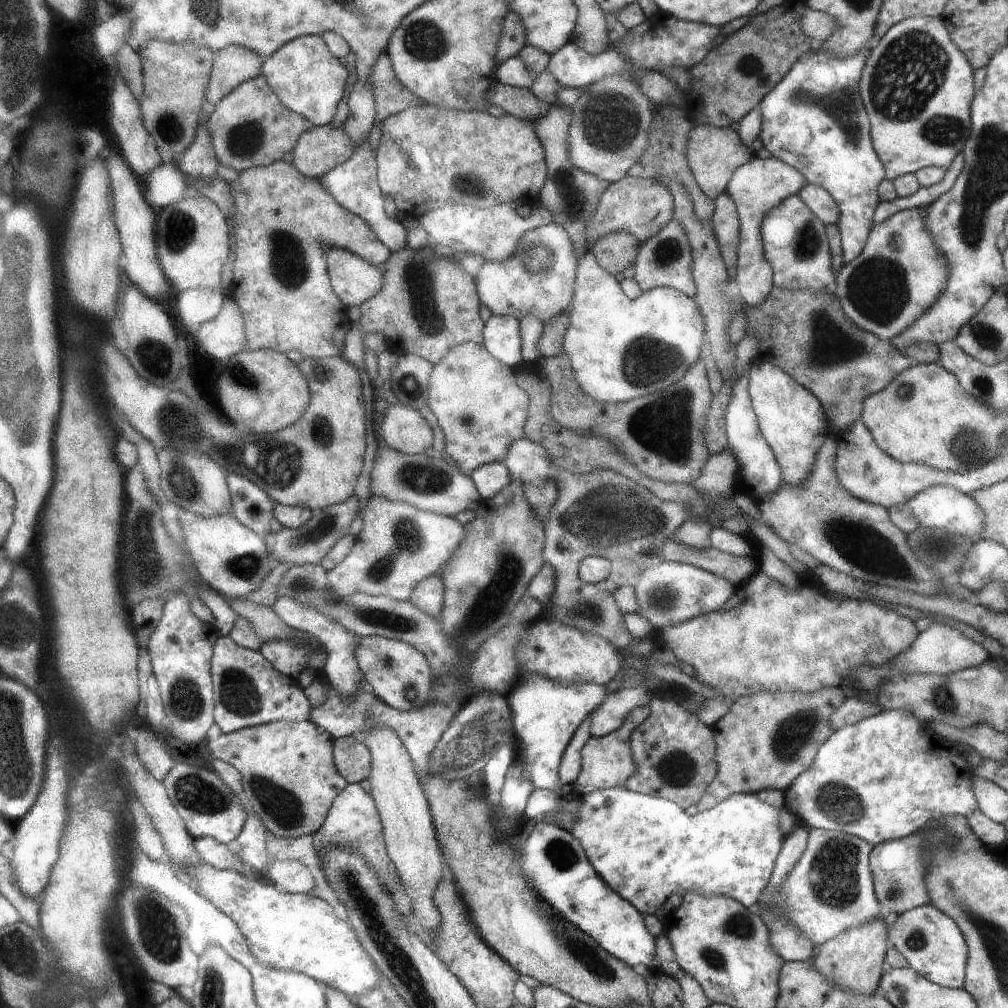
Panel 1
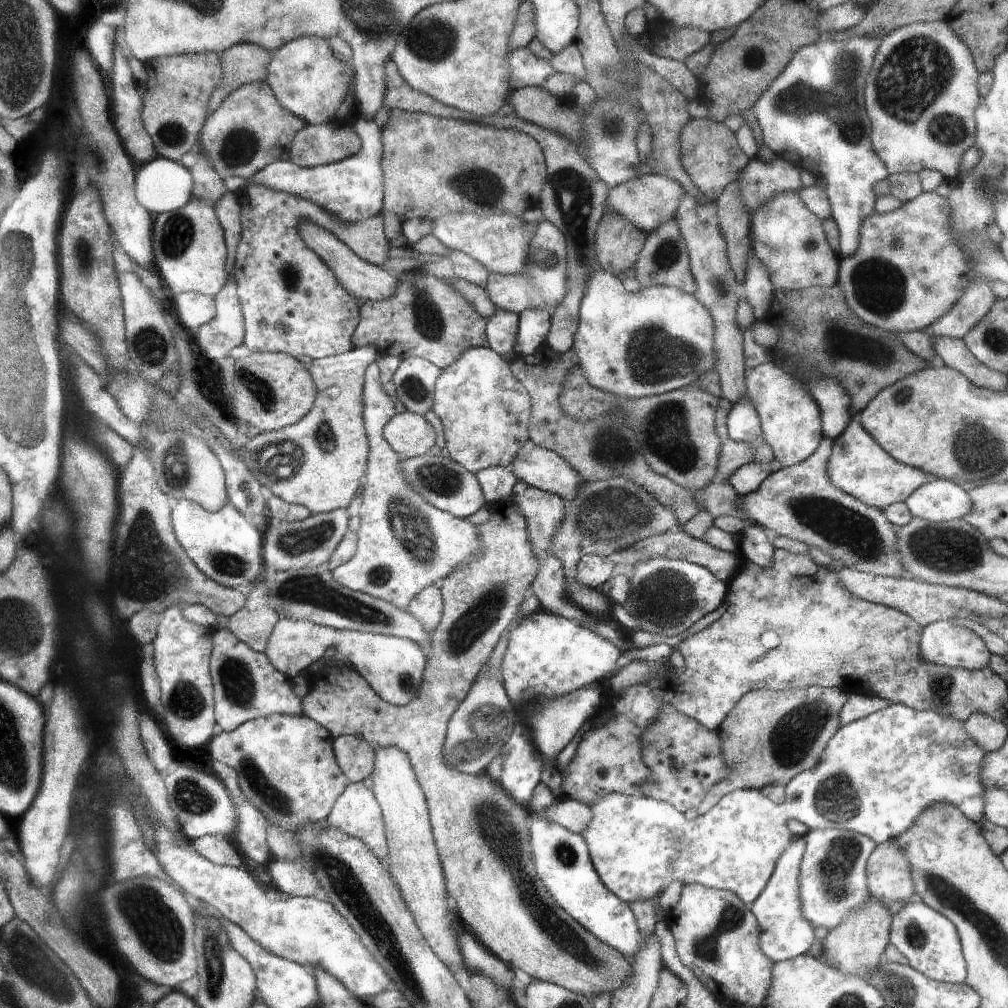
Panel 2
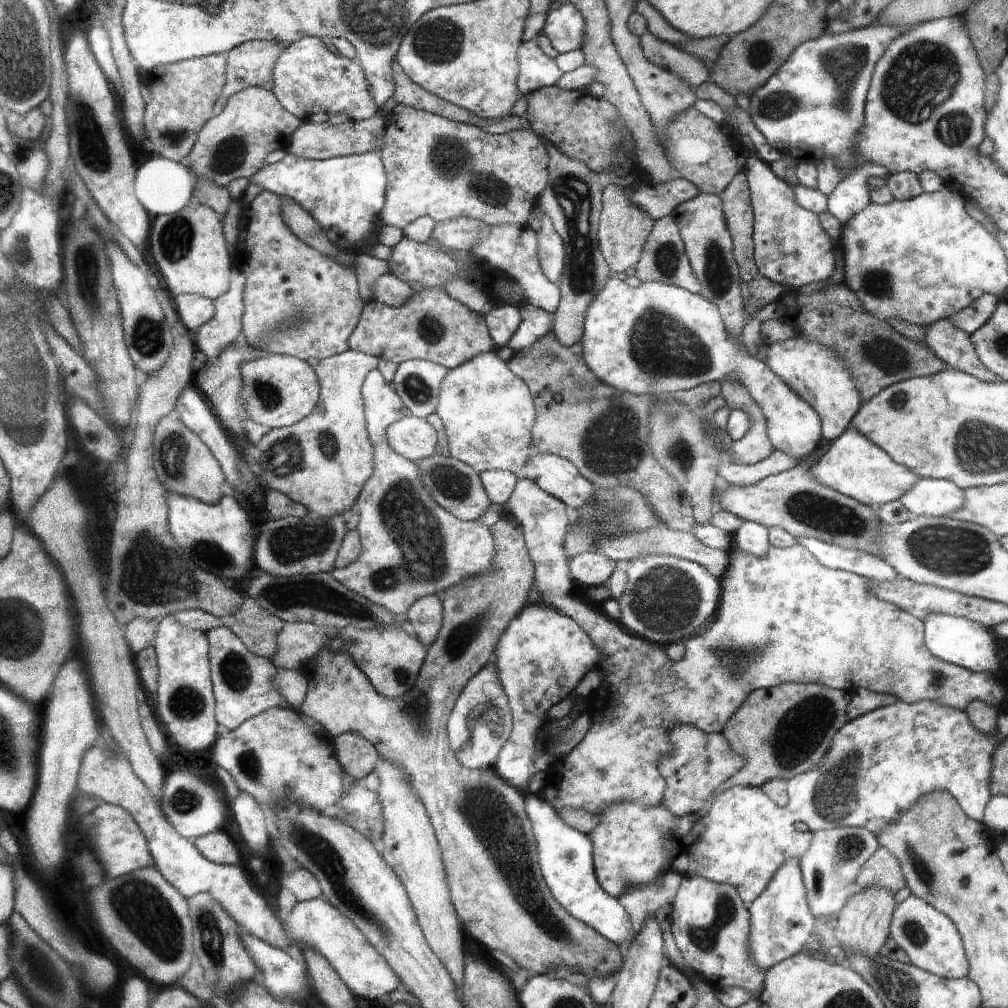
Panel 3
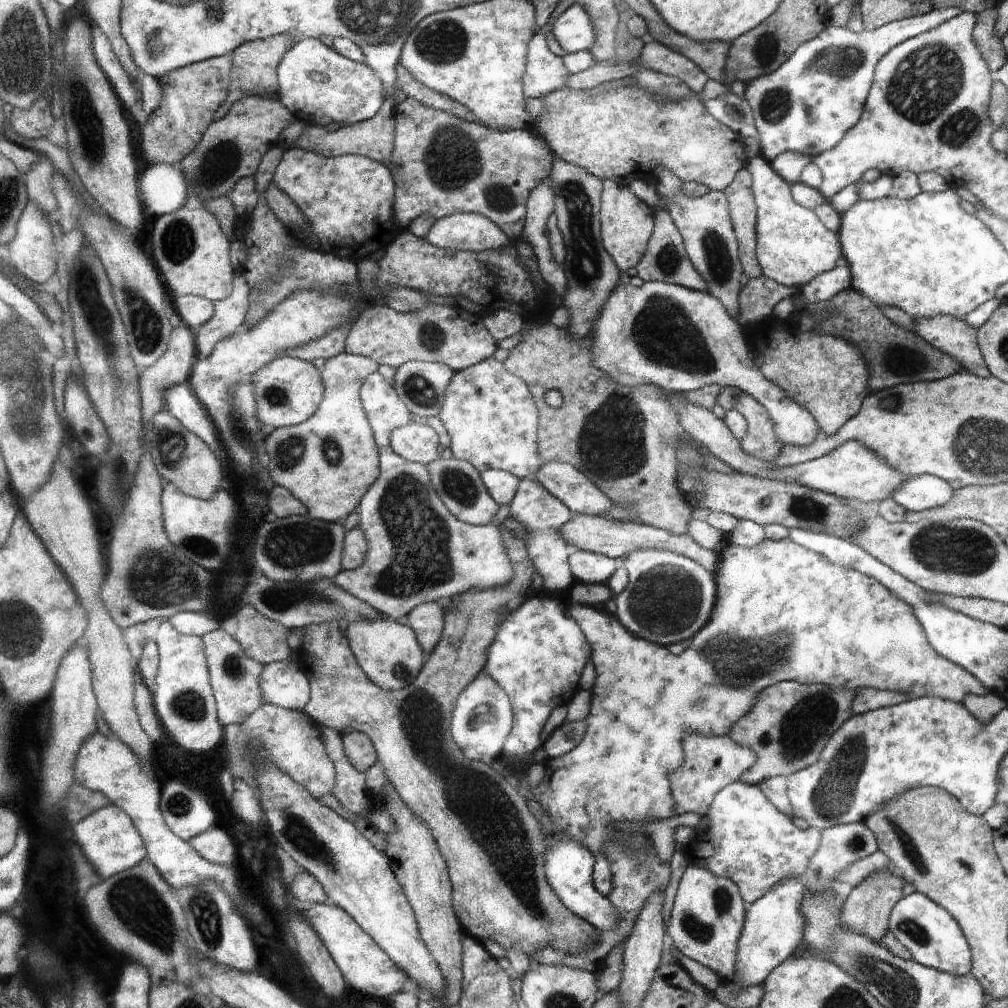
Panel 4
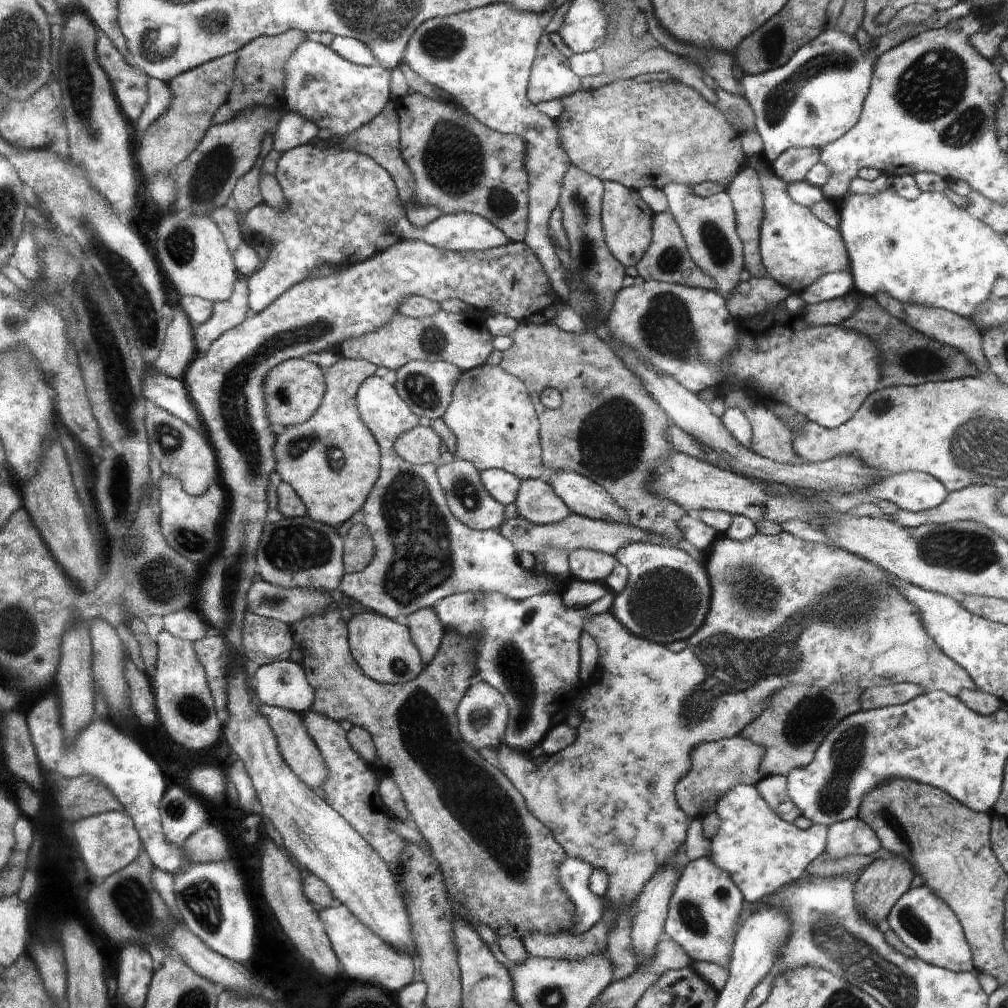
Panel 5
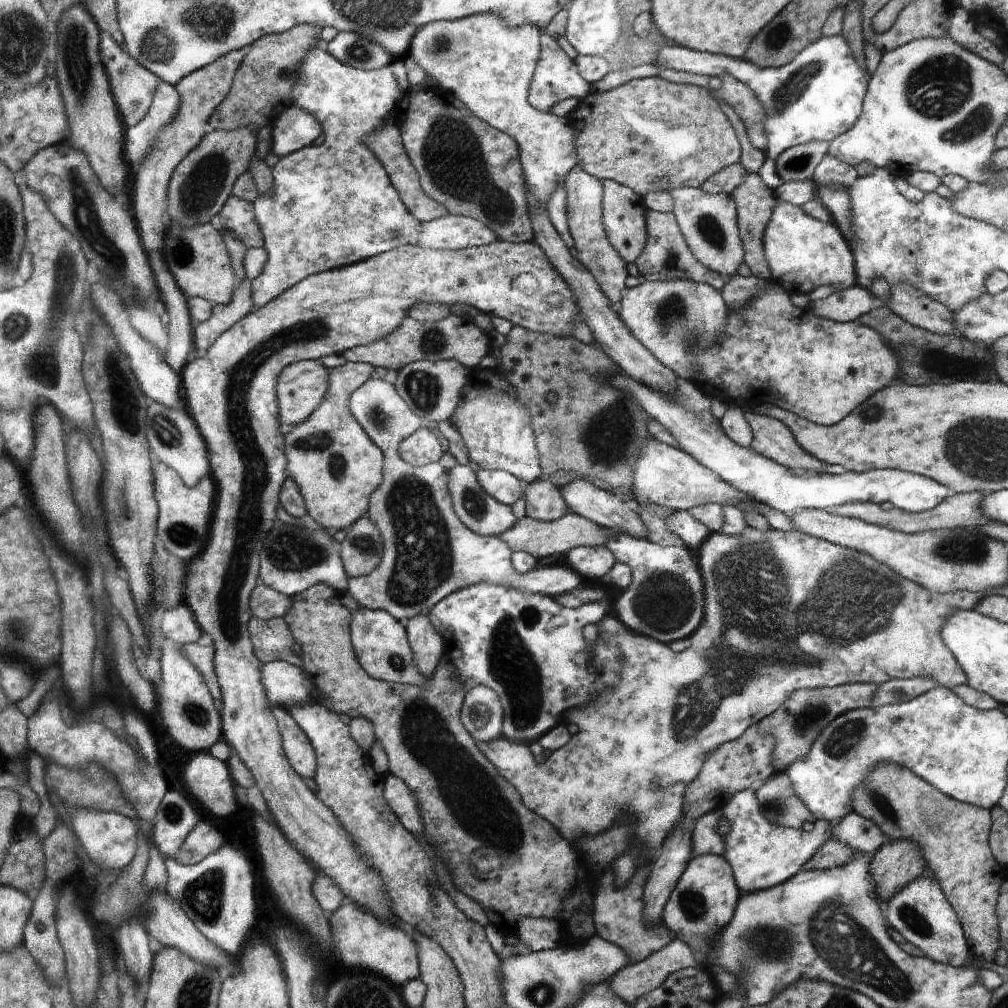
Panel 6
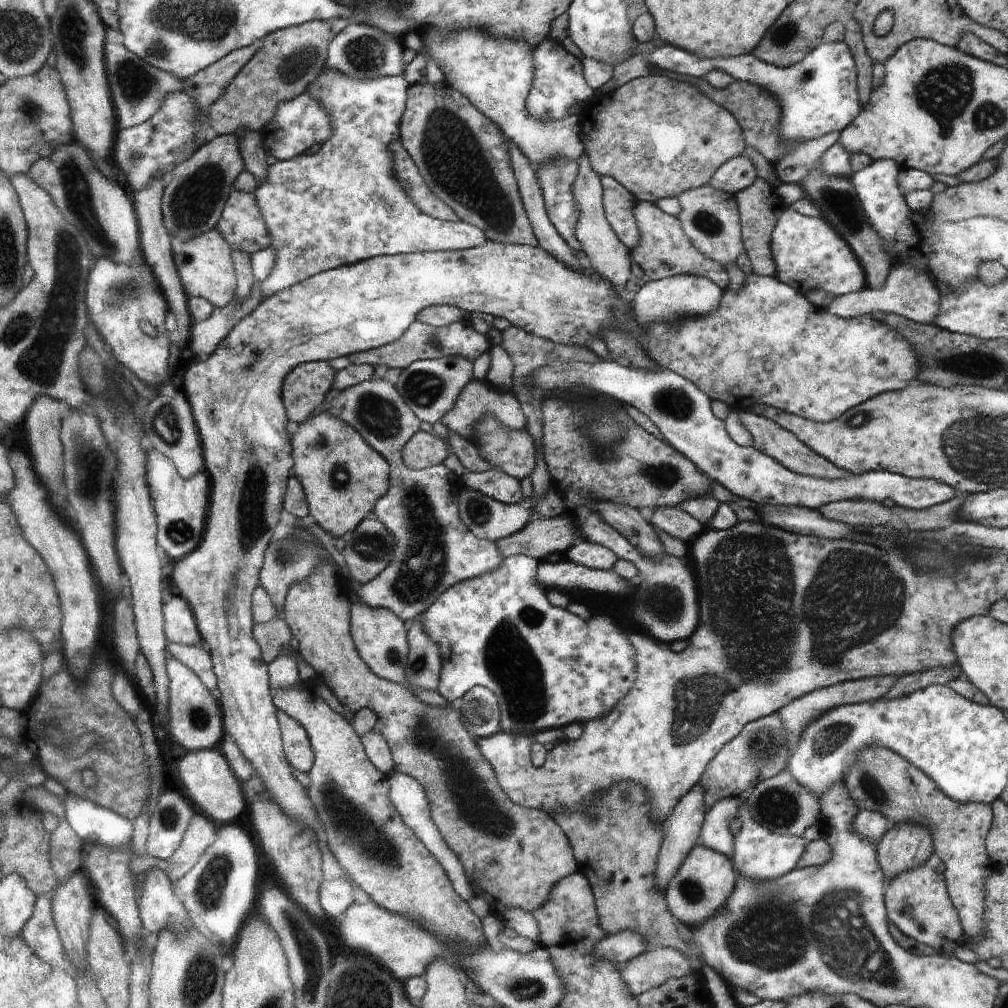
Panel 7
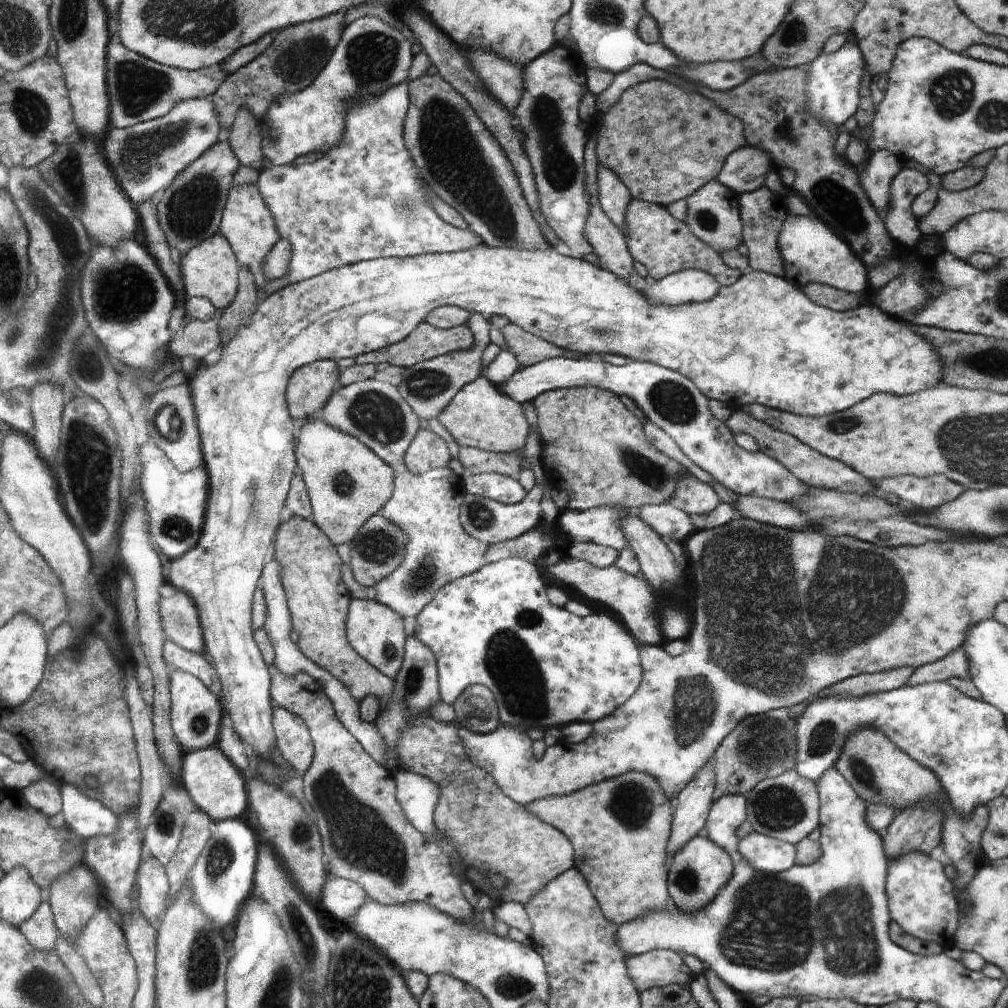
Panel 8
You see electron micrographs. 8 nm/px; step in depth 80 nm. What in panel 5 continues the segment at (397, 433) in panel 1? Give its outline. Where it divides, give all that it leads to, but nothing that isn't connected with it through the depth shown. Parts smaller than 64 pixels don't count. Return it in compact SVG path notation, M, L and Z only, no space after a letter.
M417 425L396 438L395 452L408 463L439 466L440 444L440 436L430 426Z

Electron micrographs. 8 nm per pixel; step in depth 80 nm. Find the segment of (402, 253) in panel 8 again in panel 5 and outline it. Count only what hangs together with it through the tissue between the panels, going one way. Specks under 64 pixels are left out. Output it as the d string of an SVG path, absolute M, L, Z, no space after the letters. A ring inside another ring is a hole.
M307 37L288 58L286 73L286 110L298 112L319 129L332 129L331 138L344 138L373 121L388 105L391 70L380 65L365 66L348 62L332 48L316 44ZM340 147L288 150L280 158L274 177L288 208L276 210L261 203L246 213L239 223L241 231L266 234L273 243L272 254L262 263L259 273L248 277L251 313L263 312L292 286L311 277L312 270L320 269L324 264L356 264L408 238L454 252L486 252L511 241L490 220L471 213L441 215L424 228L416 227L407 218L406 208L390 174L372 158L356 150Z

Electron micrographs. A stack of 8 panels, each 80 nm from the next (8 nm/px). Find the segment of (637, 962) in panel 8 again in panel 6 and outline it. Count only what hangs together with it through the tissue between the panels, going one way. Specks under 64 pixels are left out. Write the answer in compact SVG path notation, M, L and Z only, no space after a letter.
M675 939L664 949L652 953L650 957L643 958L642 961L636 961L628 964L626 968L620 969L618 973L610 978L609 987L617 995L620 995L623 1001L626 1001L629 1005L634 1005L637 998L650 993L651 990L658 989L672 973L699 965L691 947L686 942Z

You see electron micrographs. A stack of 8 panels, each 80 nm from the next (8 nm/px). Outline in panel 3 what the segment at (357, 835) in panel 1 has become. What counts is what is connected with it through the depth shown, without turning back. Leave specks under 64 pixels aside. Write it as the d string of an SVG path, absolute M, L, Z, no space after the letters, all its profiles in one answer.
M362 781L356 782L326 815L346 822L375 845L379 845L386 830L377 792L368 790Z

